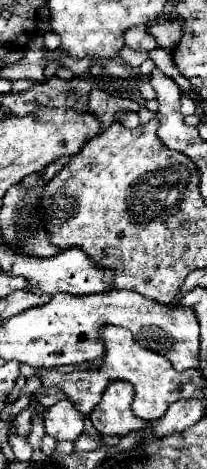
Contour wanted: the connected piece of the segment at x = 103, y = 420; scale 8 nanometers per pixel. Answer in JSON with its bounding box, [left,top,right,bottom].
[90,381,148,435]

